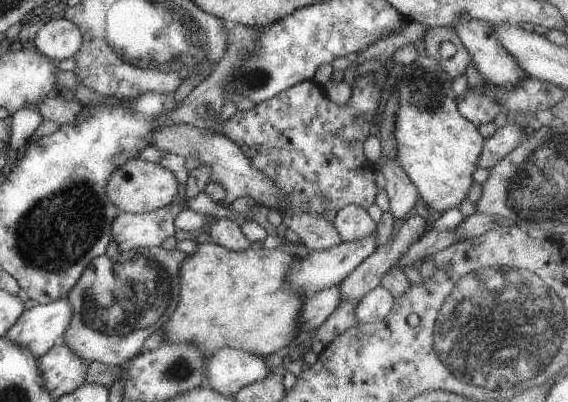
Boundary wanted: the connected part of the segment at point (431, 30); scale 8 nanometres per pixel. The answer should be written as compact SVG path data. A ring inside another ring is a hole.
M436 26L436 27L427 27L423 33L423 43L426 46L426 55L429 55L431 59L435 59L437 61L437 65L449 75L449 79L453 80L455 77L459 77L459 75L463 75L465 73L465 69L467 69L467 65L472 63L471 55L457 34L451 26Z

